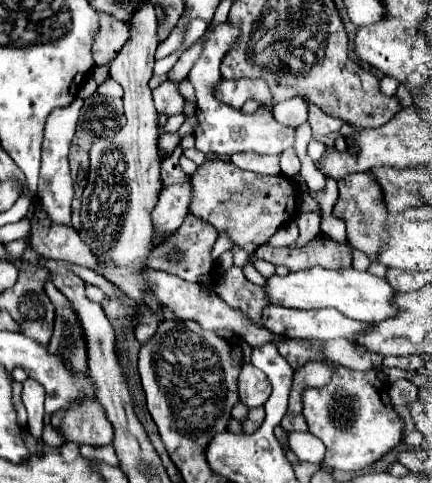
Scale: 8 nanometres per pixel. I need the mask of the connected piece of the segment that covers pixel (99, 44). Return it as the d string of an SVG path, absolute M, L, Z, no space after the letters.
M98 13L98 19L100 31L96 33L96 39L92 43L92 57L96 65L112 61L128 39L128 27L122 21L112 19L112 15L104 13Z

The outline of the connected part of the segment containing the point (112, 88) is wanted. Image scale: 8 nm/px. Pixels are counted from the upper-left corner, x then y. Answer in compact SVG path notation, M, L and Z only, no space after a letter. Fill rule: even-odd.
M112 79L106 81L106 83L102 83L96 93L98 93L98 95L106 95L106 97L108 97L108 95L114 95L114 97L119 98L122 98L124 94L122 87L120 87L116 81L112 81Z

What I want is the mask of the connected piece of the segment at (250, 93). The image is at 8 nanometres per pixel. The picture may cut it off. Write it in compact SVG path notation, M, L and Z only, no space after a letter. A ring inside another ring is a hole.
M222 79L220 87L216 87L216 99L232 105L236 109L240 109L248 99L270 105L270 89L264 81L252 81L252 79L228 81L228 79Z

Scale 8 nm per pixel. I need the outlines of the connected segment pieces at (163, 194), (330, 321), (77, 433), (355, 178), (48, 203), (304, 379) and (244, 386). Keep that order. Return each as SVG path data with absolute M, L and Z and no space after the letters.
M192 181L174 183L160 191L160 201L152 211L156 227L164 231L176 231L186 219L192 203Z
M266 305L262 309L262 325L272 331L272 333L278 333L278 335L286 335L290 339L296 339L296 341L310 341L310 339L322 339L322 341L328 341L328 339L336 339L336 337L352 337L360 331L364 331L364 327L368 327L368 323L364 321L354 321L354 319L348 319L346 315L342 315L340 311L334 311L334 309L308 309L308 311L300 311L300 309L286 309L286 307L280 307L280 305Z
M84 399L84 403L72 403L68 411L56 411L52 425L66 435L66 441L108 445L112 443L112 423L108 423L106 411L98 399Z
M352 173L338 181L338 201L334 205L334 213L340 215L346 221L346 233L352 247L364 251L368 257L376 255L386 239L384 221L388 217L384 195L380 193L380 187L374 181L372 173Z
M76 97L74 103L68 107L58 107L48 115L48 123L44 127L44 141L42 141L42 167L40 167L40 181L38 181L38 201L42 211L58 225L72 227L72 199L74 199L74 181L70 177L68 165L68 151L76 131L78 115L82 109L82 97Z
M308 361L308 363L300 365L294 371L294 385L292 385L292 391L290 391L288 409L292 413L300 413L302 411L302 393L304 393L304 389L328 385L336 367L338 367L336 363L328 365L324 361Z
M244 363L238 377L238 395L246 407L262 407L272 393L272 385L268 377L254 367L252 363Z

